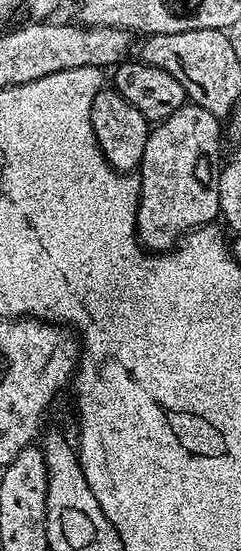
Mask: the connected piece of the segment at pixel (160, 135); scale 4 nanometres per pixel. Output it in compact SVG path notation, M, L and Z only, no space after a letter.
M192 103L179 107L175 115L156 122L150 128L147 147L143 147L143 159L139 166L141 192L137 202L136 240L146 250L154 253L172 250L186 233L192 233L202 225L211 225L218 220L221 211L219 179L223 168L221 129L223 133L223 125L218 117Z

